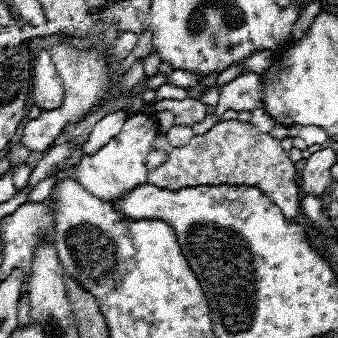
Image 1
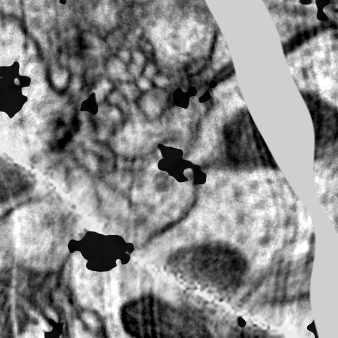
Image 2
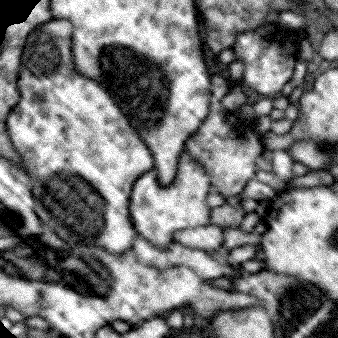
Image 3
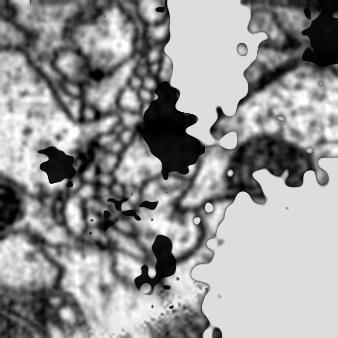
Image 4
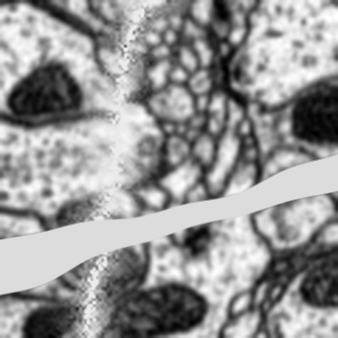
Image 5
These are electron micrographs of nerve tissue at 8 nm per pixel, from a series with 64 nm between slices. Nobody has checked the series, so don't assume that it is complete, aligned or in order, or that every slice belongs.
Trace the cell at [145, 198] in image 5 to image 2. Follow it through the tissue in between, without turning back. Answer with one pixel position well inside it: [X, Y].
[136, 233]

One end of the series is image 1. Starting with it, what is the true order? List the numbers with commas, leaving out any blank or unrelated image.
1, 3, 4, 2, 5

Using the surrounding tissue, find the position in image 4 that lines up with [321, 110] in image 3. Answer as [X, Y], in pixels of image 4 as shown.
[117, 55]

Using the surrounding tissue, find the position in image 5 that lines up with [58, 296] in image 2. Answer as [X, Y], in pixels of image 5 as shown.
[271, 274]

